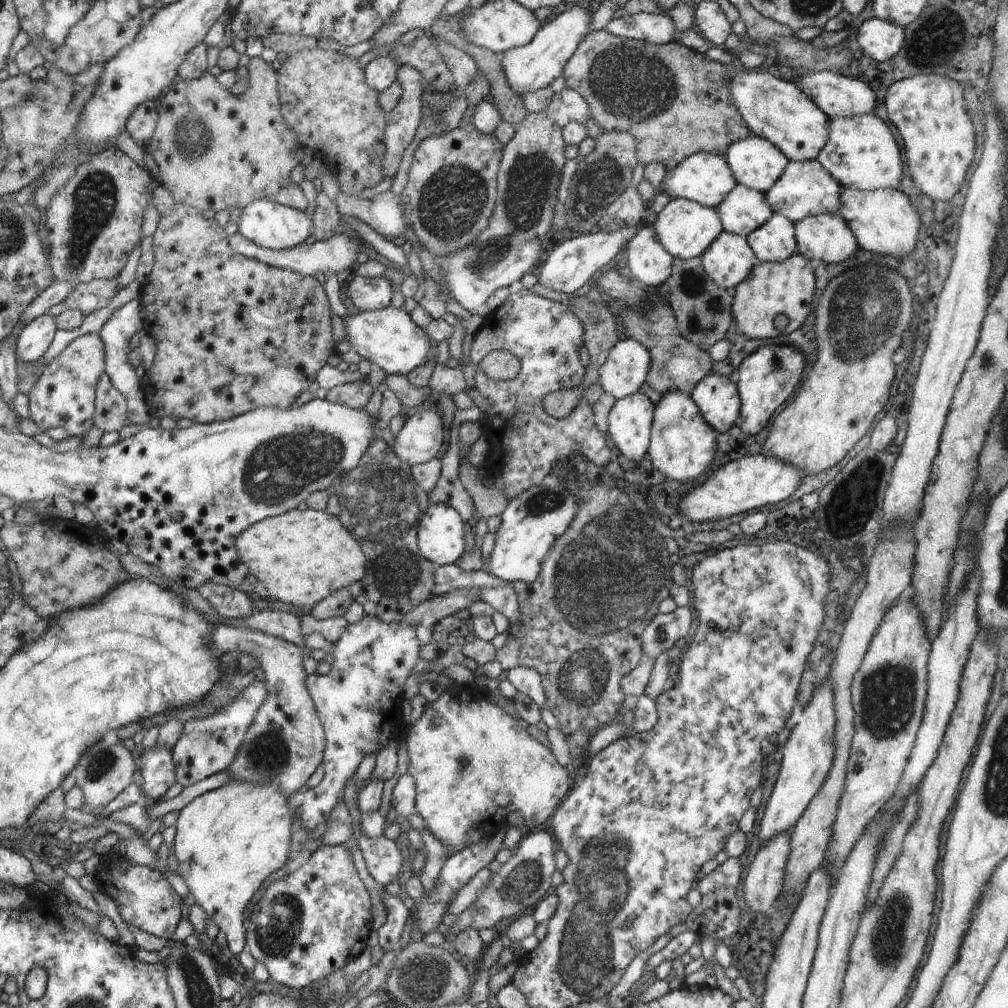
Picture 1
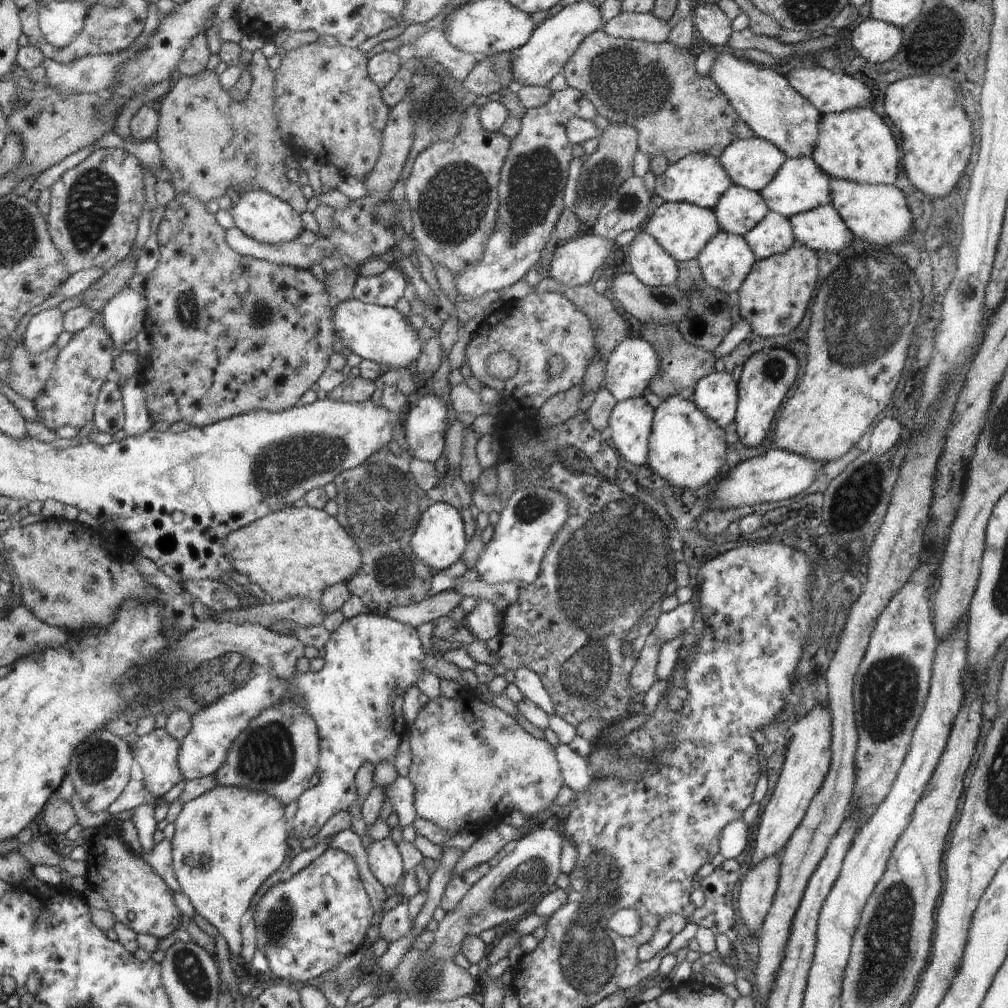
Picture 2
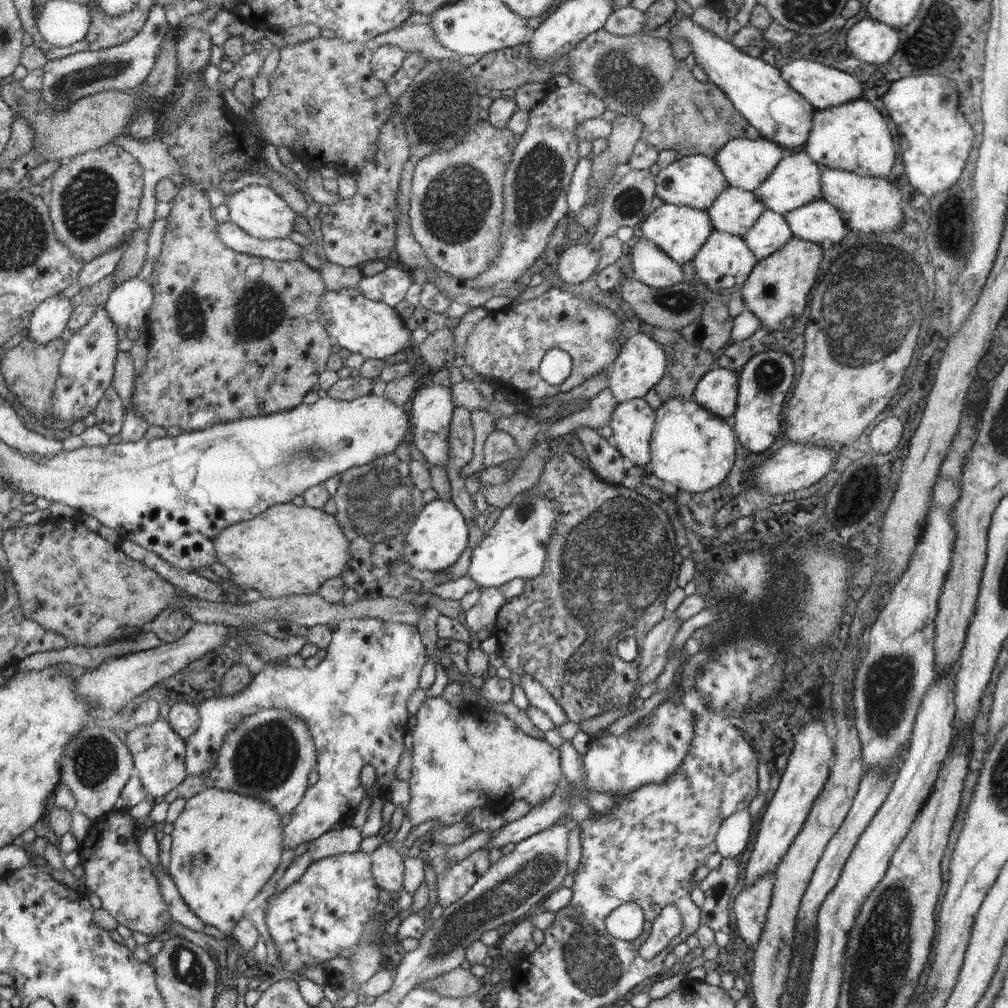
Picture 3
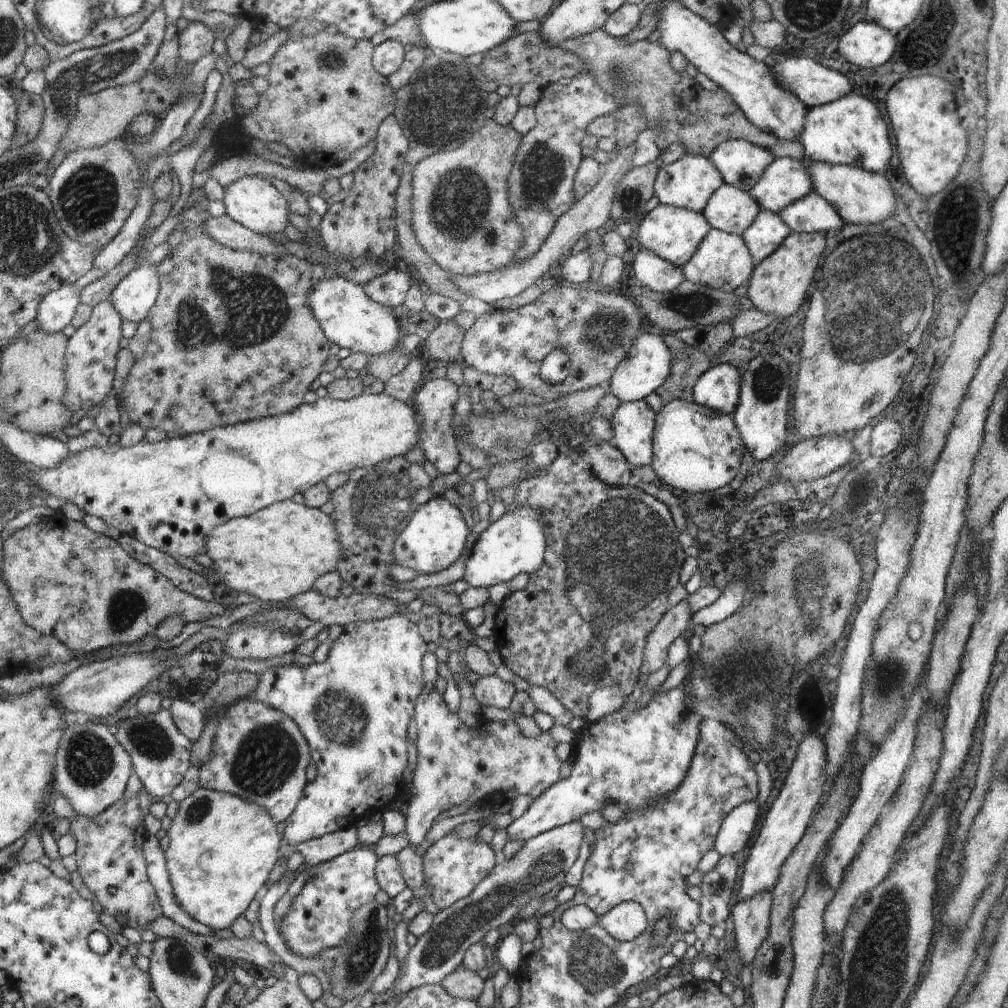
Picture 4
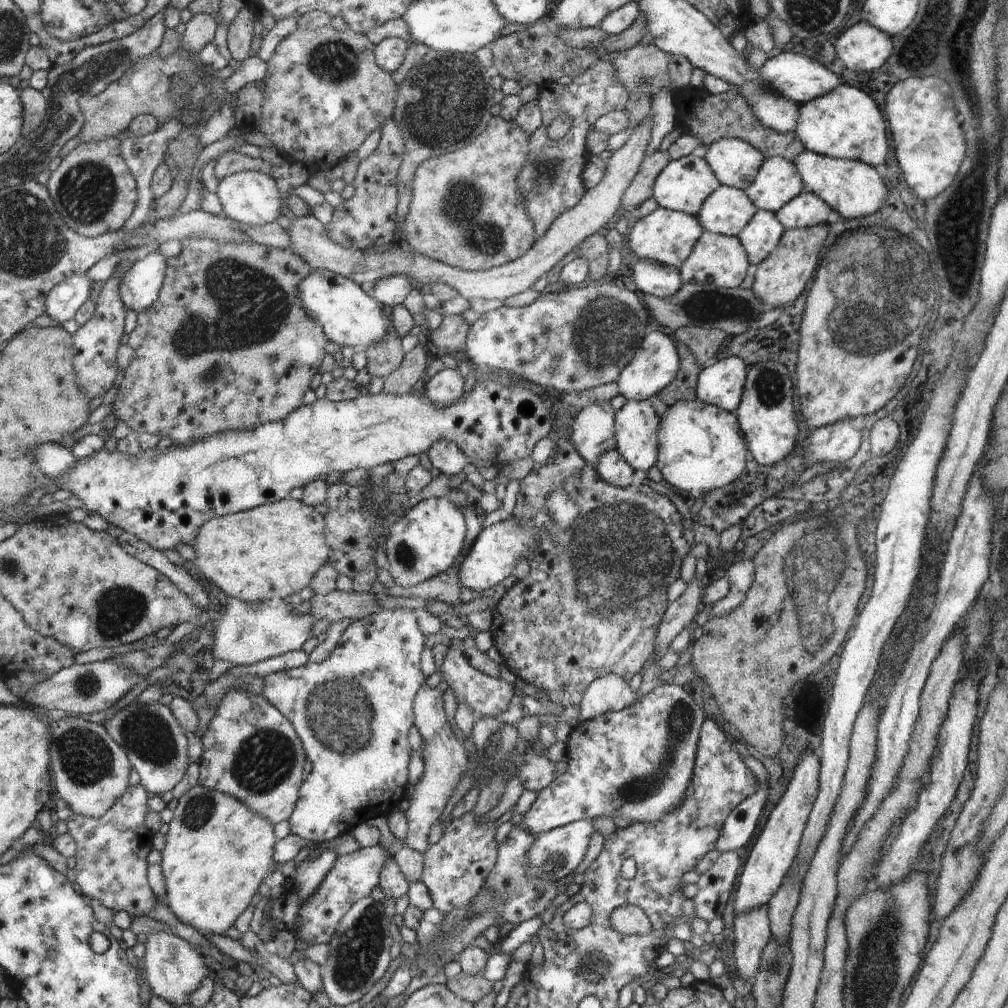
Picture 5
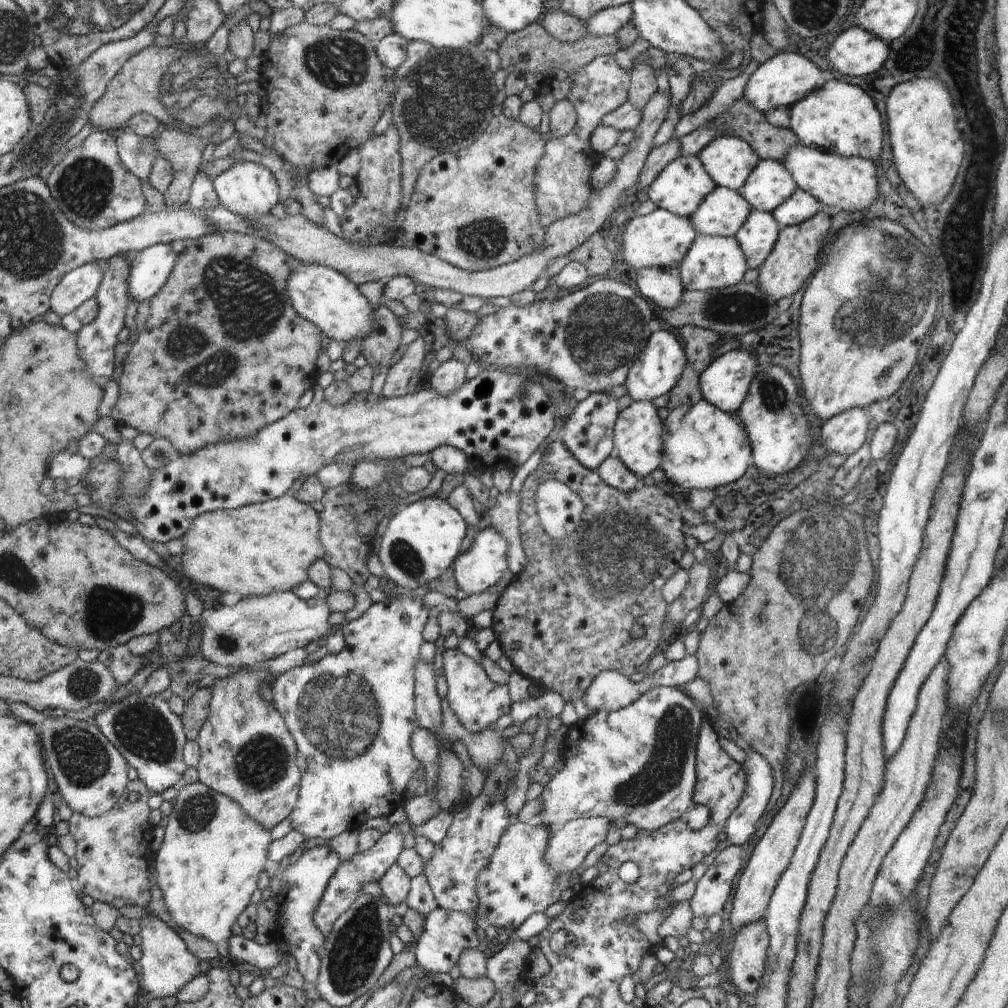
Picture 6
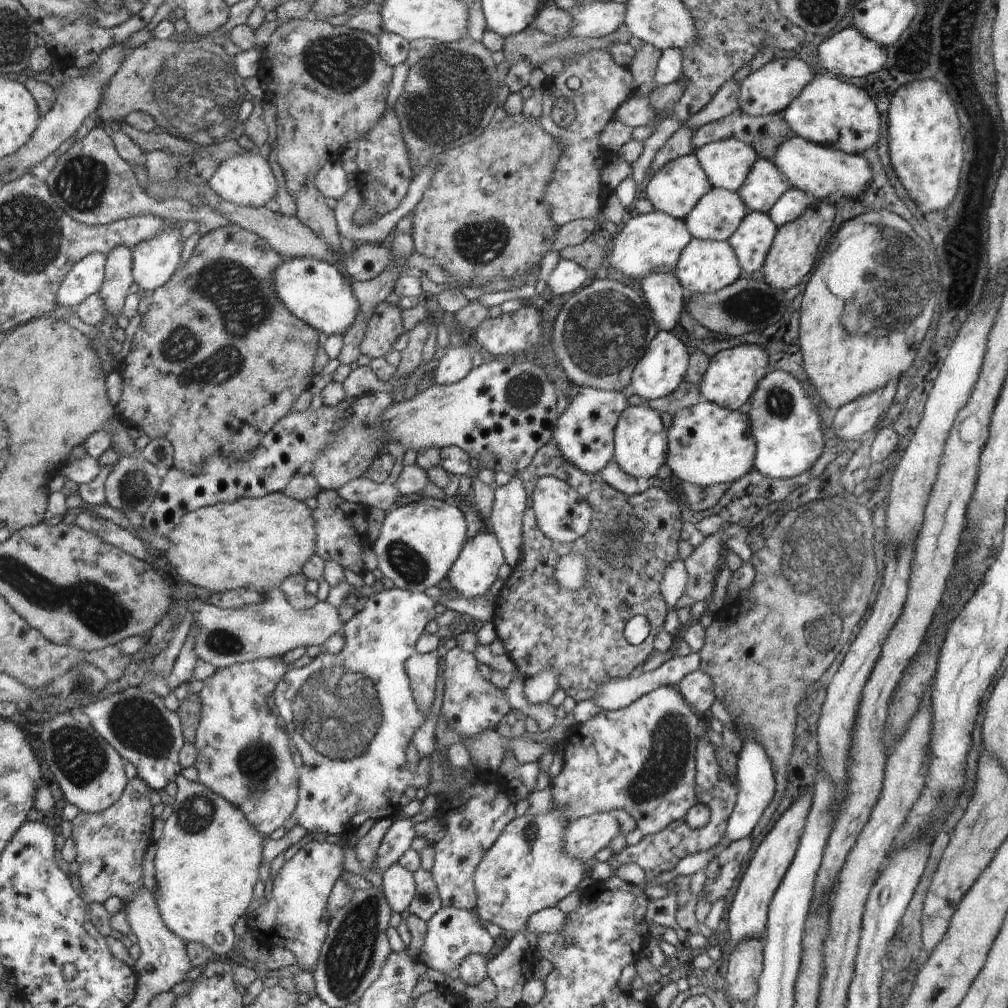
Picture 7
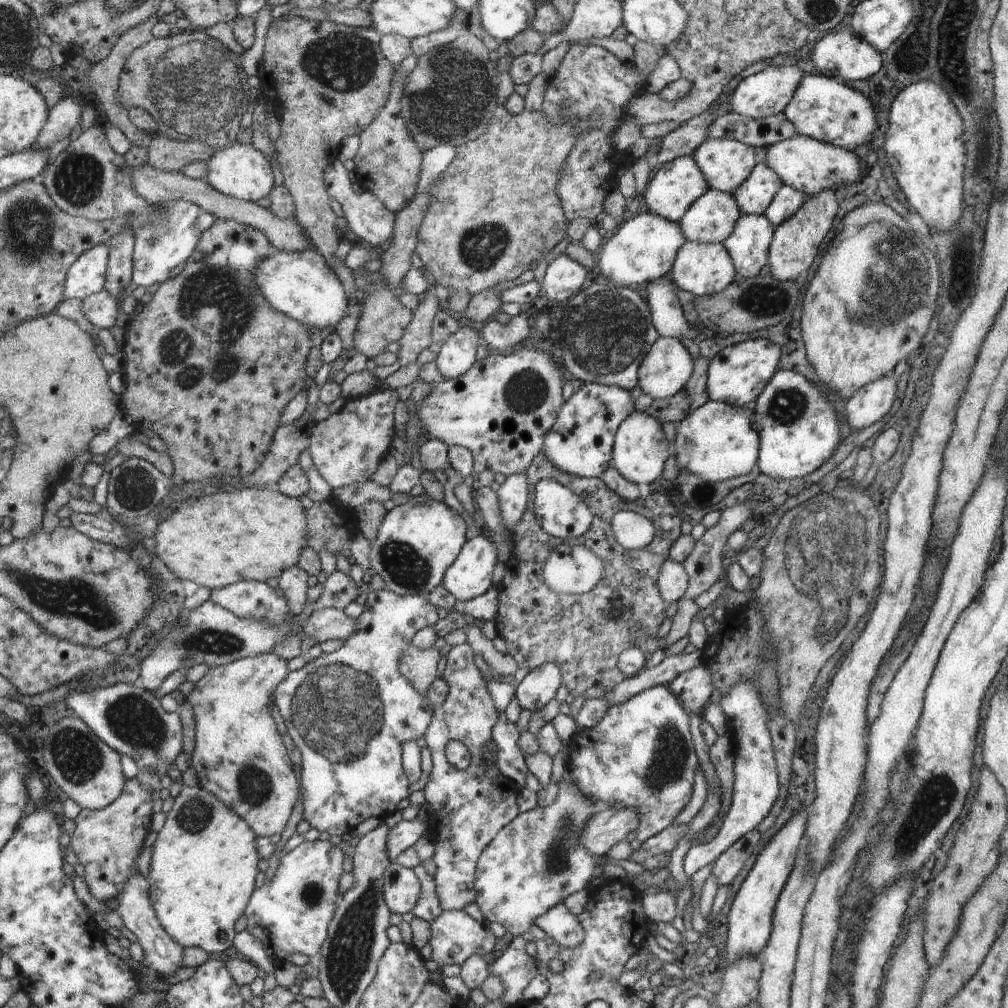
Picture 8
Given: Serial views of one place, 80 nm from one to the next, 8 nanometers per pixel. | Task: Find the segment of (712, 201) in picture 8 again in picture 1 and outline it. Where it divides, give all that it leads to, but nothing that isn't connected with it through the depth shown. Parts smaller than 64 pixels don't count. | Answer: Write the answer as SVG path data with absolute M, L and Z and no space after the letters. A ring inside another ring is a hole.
M736 184L736 186L728 192L728 196L722 200L722 203L716 210L718 212L723 231L726 233L736 234L744 238L749 236L754 232L754 230L760 228L760 226L773 214L770 206L768 206L764 193L748 189L746 186L740 184Z

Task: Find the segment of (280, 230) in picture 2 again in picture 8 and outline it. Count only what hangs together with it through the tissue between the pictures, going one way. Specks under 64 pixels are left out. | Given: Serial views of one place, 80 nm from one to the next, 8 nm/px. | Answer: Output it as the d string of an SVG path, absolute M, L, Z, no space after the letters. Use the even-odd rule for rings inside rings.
M234 142L226 148L222 148L210 160L206 162L208 174L205 180L218 192L242 199L243 201L258 202L260 198L269 196L269 192L276 184L272 175L272 167L268 160L258 149L250 145L240 145Z

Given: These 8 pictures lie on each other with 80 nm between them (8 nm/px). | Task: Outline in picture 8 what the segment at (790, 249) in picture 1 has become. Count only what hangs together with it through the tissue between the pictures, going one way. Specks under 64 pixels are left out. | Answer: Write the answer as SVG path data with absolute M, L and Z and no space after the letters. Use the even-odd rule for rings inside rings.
M741 215L732 234L723 242L737 276L757 277L767 264L775 227L766 215Z

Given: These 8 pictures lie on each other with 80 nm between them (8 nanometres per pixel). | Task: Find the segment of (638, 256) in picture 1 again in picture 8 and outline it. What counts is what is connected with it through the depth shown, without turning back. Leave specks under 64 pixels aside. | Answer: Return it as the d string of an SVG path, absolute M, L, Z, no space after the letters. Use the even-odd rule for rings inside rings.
M669 276L647 282L646 301L650 307L654 328L660 337L680 340L682 336L687 336L699 342L707 332L694 329L684 318L678 290L679 286Z

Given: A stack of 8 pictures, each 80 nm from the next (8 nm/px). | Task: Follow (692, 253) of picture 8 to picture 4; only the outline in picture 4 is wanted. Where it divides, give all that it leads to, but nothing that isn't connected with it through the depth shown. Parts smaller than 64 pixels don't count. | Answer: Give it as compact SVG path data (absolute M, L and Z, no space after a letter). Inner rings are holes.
M710 229L694 256L681 269L686 281L700 283L724 293L732 293L738 286L748 282L755 265L756 262L741 236Z

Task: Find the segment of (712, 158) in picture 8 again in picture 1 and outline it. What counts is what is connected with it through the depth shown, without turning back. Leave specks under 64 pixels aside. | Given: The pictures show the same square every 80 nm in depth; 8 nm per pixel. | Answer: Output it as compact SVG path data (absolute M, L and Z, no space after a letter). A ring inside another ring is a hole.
M755 135L734 142L724 160L737 184L762 193L772 188L789 162L774 144Z

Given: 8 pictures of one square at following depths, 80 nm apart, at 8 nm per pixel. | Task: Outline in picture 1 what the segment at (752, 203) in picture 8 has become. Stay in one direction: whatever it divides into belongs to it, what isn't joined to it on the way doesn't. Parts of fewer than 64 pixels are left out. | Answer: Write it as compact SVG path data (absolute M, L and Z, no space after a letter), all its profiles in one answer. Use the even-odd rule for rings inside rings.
M800 160L789 161L780 178L764 196L772 213L779 213L794 223L812 214L838 213L842 194L840 190L841 185L816 160Z

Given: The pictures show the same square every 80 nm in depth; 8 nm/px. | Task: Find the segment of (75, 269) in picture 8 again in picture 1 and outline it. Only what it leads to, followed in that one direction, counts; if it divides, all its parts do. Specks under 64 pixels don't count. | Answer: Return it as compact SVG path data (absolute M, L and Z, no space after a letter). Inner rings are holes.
M42 314L26 324L17 336L17 362L37 362L42 359L56 334L56 318Z

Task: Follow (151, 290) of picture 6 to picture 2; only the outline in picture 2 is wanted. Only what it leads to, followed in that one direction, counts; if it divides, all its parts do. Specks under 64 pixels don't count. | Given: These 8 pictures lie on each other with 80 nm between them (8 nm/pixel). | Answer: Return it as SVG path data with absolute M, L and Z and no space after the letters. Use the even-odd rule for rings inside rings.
M126 286L120 294L116 294L112 300L106 302L106 306L102 308L100 312L103 314L103 324L106 334L110 336L112 344L114 344L115 356L122 353L122 348L124 344L128 344L132 340L135 340L137 334L145 330L145 322L147 320L148 310L148 300L144 292L141 290L131 289L129 286Z

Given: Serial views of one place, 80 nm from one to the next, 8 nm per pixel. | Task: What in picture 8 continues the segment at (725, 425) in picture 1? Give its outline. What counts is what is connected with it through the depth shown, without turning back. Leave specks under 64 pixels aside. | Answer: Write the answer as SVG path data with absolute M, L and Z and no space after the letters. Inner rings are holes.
M768 339L745 341L726 347L709 360L707 368L707 397L711 401L728 403L737 407L753 405L765 384L776 372L780 360L780 348Z

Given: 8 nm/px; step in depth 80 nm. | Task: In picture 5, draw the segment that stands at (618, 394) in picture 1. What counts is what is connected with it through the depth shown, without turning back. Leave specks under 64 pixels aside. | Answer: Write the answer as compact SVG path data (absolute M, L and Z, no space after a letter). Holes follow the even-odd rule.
M652 331L643 338L643 343L636 350L635 357L628 363L617 380L618 392L627 401L648 401L666 388L679 371L679 354L674 338Z

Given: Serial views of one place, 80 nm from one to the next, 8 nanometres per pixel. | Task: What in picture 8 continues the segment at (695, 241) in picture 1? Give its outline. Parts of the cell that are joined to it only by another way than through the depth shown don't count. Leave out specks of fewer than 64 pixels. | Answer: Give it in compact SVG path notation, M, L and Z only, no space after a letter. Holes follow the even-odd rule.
M656 213L642 214L626 219L599 254L600 278L608 280L614 286L627 287L630 284L642 284L668 276L672 270L676 255L686 244L678 223L669 221Z

